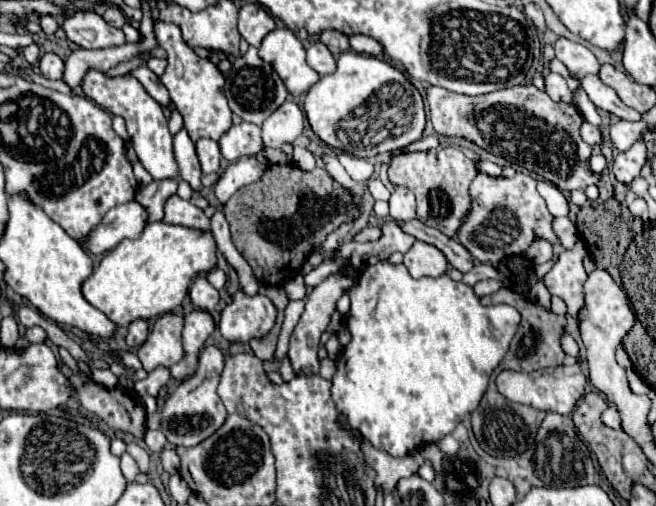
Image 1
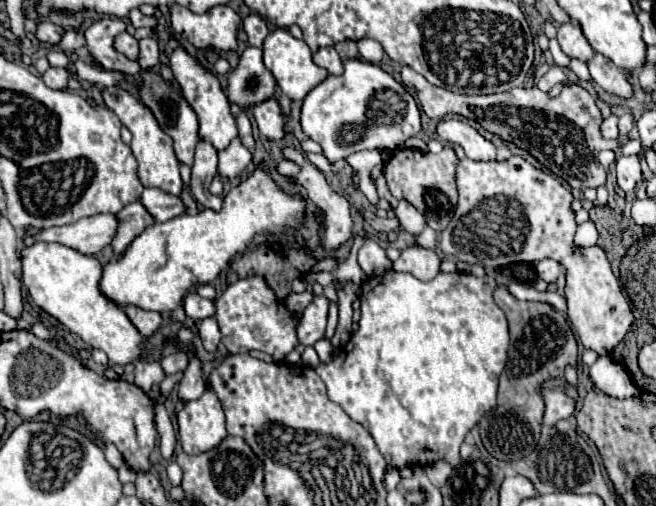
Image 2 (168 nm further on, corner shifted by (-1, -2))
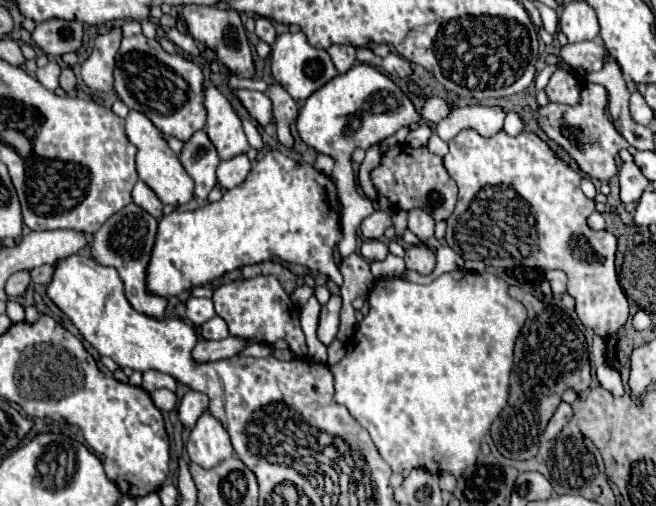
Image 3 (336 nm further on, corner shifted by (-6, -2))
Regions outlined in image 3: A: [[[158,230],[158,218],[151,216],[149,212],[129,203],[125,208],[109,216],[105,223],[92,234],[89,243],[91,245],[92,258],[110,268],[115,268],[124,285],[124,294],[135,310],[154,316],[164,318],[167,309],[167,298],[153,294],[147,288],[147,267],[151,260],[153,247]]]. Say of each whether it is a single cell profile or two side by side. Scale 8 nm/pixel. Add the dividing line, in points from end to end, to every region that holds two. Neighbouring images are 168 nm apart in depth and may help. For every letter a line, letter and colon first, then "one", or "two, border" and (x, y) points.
A: one

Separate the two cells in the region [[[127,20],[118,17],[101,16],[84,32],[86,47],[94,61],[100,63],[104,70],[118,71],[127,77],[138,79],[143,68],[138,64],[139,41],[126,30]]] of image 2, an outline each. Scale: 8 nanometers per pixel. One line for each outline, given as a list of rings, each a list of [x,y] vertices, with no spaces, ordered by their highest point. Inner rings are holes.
[[[101,16],[84,32],[86,47],[94,61],[100,63],[104,70],[118,71],[127,77],[138,79],[143,68],[136,60],[126,58],[116,52],[113,40],[120,32],[125,32],[127,20],[118,17]]]
[[[127,31],[120,32],[113,40],[113,47],[116,52],[123,54],[126,58],[138,61],[139,41]]]

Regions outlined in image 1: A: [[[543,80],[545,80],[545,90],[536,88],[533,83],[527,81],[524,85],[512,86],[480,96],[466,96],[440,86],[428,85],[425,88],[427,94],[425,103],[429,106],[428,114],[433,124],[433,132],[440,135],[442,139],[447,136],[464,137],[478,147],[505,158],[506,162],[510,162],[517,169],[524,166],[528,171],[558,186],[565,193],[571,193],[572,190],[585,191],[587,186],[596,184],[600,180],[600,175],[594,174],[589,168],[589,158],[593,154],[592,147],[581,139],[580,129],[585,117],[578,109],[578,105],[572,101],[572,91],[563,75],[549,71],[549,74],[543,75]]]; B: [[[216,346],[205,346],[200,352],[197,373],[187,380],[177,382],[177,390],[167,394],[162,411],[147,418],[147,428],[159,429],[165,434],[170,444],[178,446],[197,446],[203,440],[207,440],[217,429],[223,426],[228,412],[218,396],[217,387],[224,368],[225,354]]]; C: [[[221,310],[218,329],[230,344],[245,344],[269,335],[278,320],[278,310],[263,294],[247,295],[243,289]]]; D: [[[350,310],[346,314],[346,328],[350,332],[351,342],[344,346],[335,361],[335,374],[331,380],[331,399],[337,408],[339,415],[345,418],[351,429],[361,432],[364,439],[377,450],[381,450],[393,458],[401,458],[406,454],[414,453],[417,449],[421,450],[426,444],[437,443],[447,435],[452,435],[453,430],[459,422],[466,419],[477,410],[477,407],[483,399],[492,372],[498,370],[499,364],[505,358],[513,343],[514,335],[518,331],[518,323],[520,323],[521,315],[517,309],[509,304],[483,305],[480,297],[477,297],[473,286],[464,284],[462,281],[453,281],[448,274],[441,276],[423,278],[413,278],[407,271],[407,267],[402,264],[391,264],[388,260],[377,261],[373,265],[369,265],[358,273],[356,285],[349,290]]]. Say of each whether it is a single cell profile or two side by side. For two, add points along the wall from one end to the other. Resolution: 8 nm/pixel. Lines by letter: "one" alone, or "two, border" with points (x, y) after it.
A: two, border (545, 90), (555, 101), (564, 100), (572, 102)
B: one
C: one
D: one

